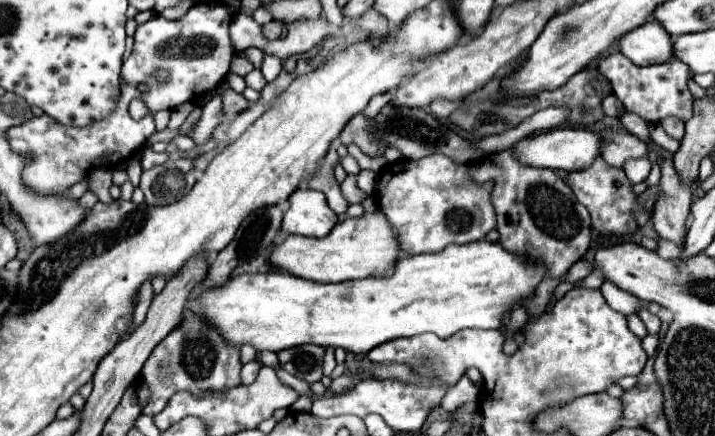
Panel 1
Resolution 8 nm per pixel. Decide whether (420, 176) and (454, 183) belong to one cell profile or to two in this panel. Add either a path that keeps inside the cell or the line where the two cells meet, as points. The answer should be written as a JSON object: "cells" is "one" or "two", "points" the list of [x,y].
{"cells":"one","points":[[437,177]]}

